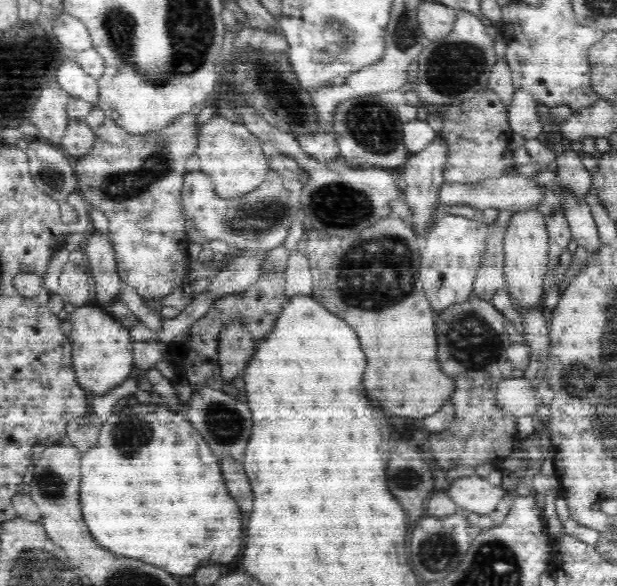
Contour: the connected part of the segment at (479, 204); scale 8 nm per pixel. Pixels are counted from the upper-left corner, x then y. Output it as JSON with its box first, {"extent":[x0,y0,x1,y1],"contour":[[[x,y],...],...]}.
{"extent":[438,175,543,211],"contour":[[[501,175],[497,179],[485,179],[474,184],[447,184],[445,181],[440,185],[438,201],[447,205],[469,205],[475,209],[487,209],[493,207],[500,211],[523,210],[527,207],[537,208],[543,197],[543,187],[533,185],[533,181],[527,177],[511,177],[511,175]]]}

